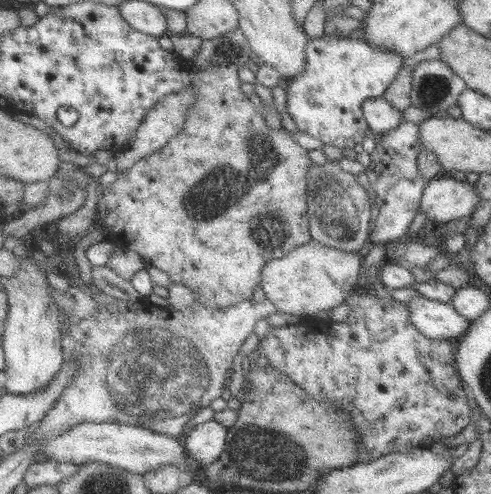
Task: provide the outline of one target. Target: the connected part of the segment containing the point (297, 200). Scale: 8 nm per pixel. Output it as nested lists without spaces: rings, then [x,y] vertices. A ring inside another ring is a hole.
[[[239,28],[233,32],[228,32],[224,38],[217,37],[208,41],[203,41],[200,51],[192,59],[187,61],[193,84],[192,88],[197,95],[197,102],[188,111],[188,119],[183,133],[171,140],[167,146],[161,150],[142,158],[133,165],[125,174],[121,173],[110,185],[104,186],[106,190],[102,197],[98,197],[98,219],[94,222],[103,230],[103,234],[109,234],[109,238],[121,238],[126,242],[128,249],[139,251],[144,260],[149,264],[165,272],[173,284],[188,286],[195,293],[198,302],[211,305],[213,308],[227,308],[237,306],[244,300],[251,300],[255,290],[261,286],[262,272],[265,266],[272,260],[280,259],[288,254],[295,247],[308,243],[312,240],[309,231],[308,220],[308,183],[307,172],[311,167],[307,152],[302,147],[293,143],[289,132],[281,129],[273,129],[268,124],[266,117],[261,116],[241,91],[242,80],[238,77],[240,66],[245,66],[251,62],[253,47],[246,38],[244,32]]]

